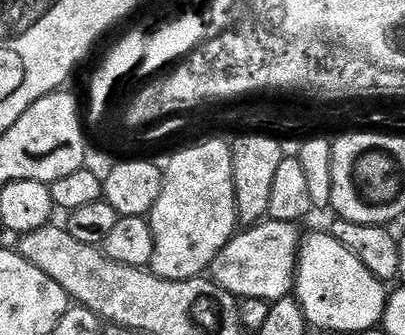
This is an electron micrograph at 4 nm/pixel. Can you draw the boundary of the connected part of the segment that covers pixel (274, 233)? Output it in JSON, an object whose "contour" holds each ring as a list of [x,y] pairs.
{"contour":[[[264,222],[251,230],[241,231],[239,235],[230,241],[215,265],[214,273],[216,272],[217,282],[224,284],[225,290],[230,295],[241,296],[244,300],[275,302],[285,299],[294,288],[298,253],[302,243],[301,233],[298,234],[296,231],[295,227],[275,222]]]}

